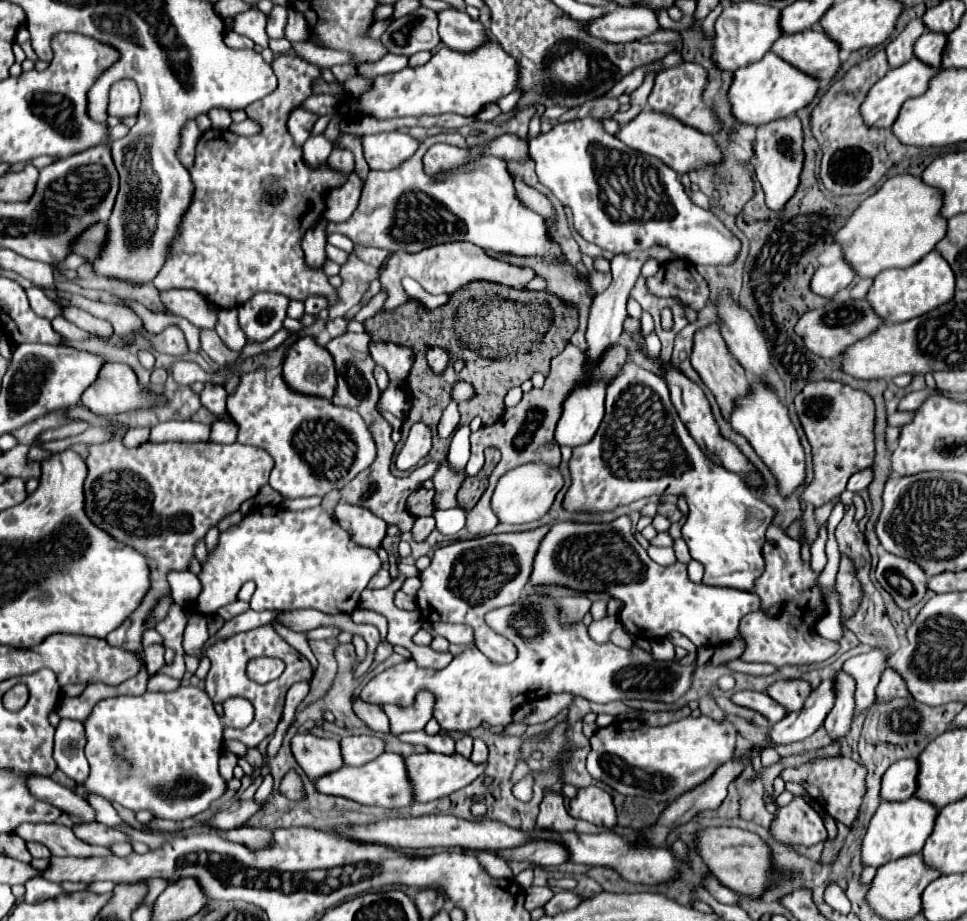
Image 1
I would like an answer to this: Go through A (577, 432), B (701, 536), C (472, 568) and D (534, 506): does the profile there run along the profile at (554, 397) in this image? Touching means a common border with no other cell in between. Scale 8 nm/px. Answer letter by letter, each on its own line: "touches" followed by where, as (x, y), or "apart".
A: touches (565, 402)
B: touches (619, 373)
C: touches (481, 535)
D: touches (508, 471)

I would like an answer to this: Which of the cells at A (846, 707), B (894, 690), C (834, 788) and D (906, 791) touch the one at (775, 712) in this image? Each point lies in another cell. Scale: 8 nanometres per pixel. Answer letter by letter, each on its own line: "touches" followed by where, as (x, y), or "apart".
A: apart
B: apart
C: apart
D: apart

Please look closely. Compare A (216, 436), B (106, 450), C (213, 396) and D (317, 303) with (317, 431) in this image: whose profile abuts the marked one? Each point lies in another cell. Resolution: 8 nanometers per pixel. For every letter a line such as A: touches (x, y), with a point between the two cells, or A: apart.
A: touches (237, 428)
B: touches (262, 449)
C: touches (226, 403)
D: apart

